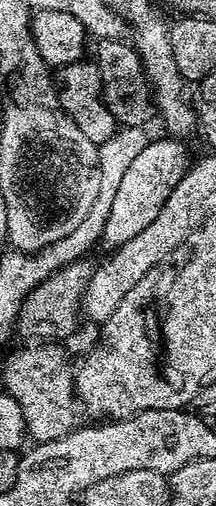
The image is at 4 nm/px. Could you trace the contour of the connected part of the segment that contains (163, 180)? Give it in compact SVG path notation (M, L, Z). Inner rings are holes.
M173 137L166 139L152 139L142 149L126 170L118 189L109 215L101 224L101 246L113 251L122 244L134 239L143 228L147 226L158 215L162 204L170 197L171 191L182 179L188 166L186 149L181 140Z

